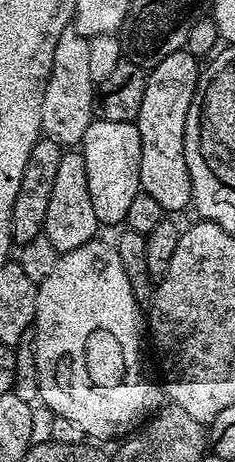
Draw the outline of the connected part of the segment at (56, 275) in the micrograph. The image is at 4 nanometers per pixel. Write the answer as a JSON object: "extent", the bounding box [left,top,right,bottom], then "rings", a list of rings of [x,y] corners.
{"extent":[31,238,163,442],"rings":[[[94,238],[75,250],[60,253],[55,270],[38,283],[31,329],[37,349],[40,403],[45,403],[53,416],[75,422],[93,442],[116,441],[140,429],[158,411],[163,400],[162,389],[158,385],[156,388],[145,373],[141,328],[143,332],[142,305],[131,290],[131,282],[127,282],[123,262],[119,262],[119,254],[112,243],[104,244],[101,238]]]}

